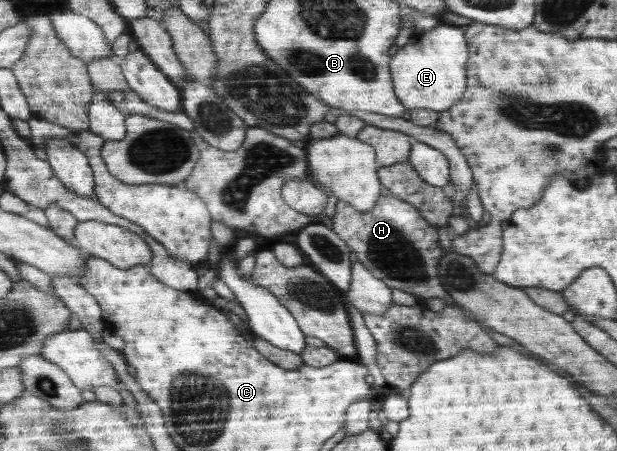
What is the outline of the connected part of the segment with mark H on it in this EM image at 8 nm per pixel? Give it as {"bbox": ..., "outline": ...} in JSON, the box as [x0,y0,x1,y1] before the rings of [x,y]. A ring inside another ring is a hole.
{"bbox":[328,193,461,307],"outline":[[[387,193],[372,210],[366,212],[360,212],[354,205],[338,201],[334,220],[328,221],[328,226],[345,240],[355,258],[374,278],[386,284],[387,288],[398,289],[426,300],[439,298],[446,305],[461,307],[449,296],[437,272],[442,256],[438,232],[414,205]]]}

